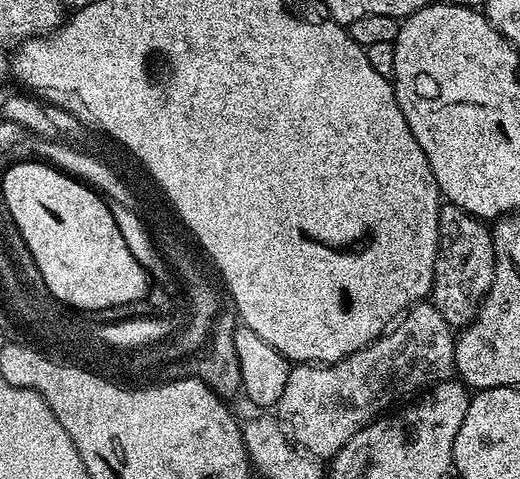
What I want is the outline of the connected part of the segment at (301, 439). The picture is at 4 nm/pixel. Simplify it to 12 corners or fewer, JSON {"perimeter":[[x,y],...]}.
{"perimeter":[[413,305],[332,365],[293,364],[274,407],[331,459],[449,380],[453,326]]}

